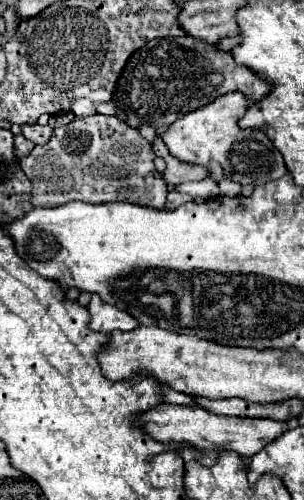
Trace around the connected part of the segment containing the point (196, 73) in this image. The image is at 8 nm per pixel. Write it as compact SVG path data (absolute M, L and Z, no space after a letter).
M181 36L151 40L137 50L117 82L113 102L125 112L129 126L139 128L141 124L151 124L161 128L235 90L257 102L271 90L271 84L265 78L259 80L247 66L235 64L233 56L219 50L217 44Z

